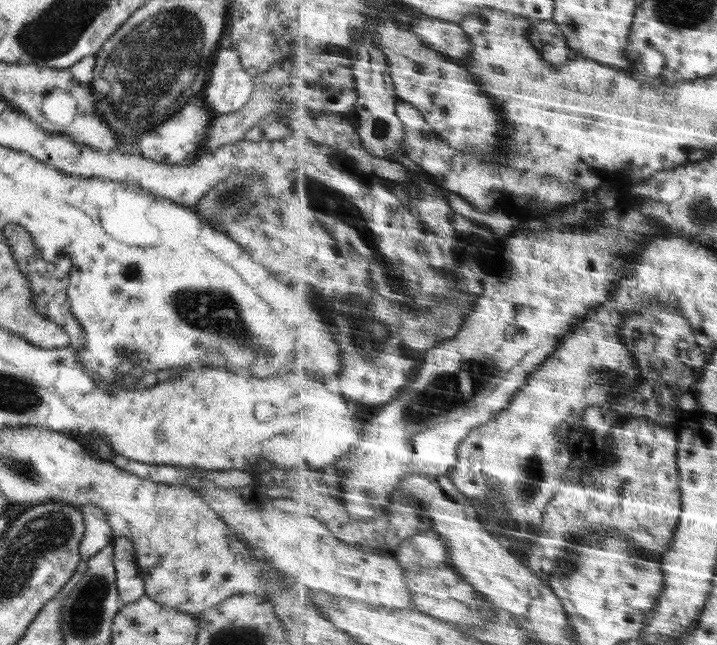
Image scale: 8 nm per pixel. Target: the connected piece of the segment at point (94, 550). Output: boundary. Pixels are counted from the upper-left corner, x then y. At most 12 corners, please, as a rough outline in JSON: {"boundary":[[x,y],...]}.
{"boundary":[[96,504],[78,506],[85,531],[80,556],[88,562],[114,538]]}

